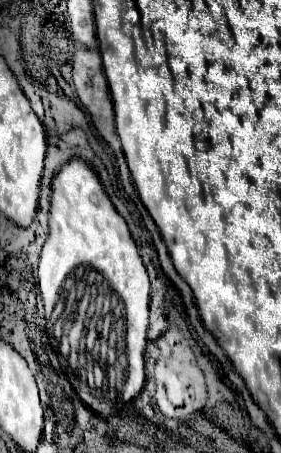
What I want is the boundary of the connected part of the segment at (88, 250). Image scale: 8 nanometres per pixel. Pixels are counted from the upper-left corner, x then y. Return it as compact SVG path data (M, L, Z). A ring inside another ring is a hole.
M79 157L67 161L51 183L49 229L49 237L41 249L37 277L45 303L49 341L53 349L61 351L59 363L79 399L91 411L109 417L123 403L135 399L145 383L143 355L149 321L149 275L125 219L113 207L97 173L85 161L79 161ZM71 333L73 339L77 337L77 347L71 347Z

